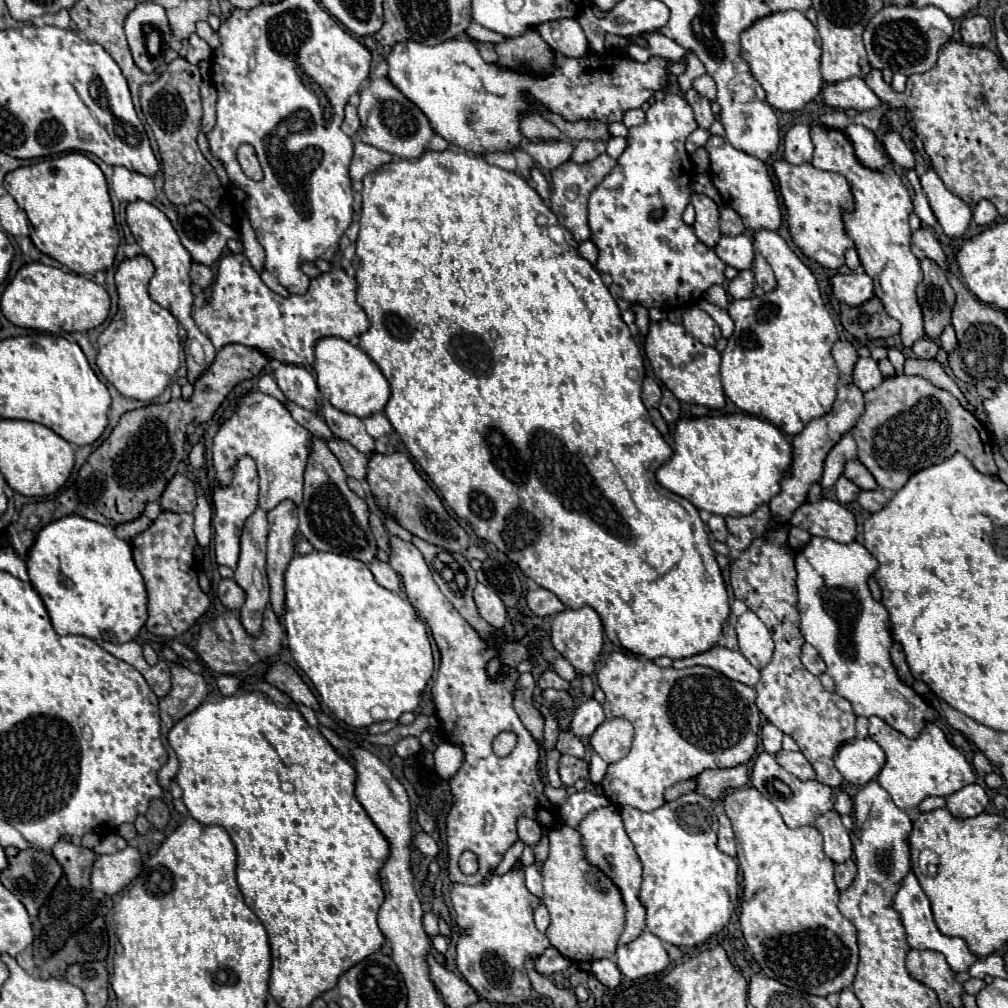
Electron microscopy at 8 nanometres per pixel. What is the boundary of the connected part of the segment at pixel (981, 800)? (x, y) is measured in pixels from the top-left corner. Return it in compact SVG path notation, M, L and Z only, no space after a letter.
M973 783L967 785L963 789L959 789L957 793L949 795L947 799L947 809L951 811L951 815L959 817L959 819L969 819L969 817L977 817L985 811L985 807L989 805L989 797L983 791L981 785Z

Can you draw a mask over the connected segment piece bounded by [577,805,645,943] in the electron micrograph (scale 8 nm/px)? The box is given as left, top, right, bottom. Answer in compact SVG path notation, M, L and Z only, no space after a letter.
M609 805L607 809L599 809L599 813L591 813L591 817L583 819L583 825L579 825L577 829L583 837L583 847L587 853L587 859L597 865L603 873L607 873L607 877L611 877L611 881L615 881L615 885L619 887L623 901L627 905L627 923L625 923L625 931L621 935L621 943L629 943L633 939L637 939L643 929L645 929L645 909L639 901L639 885L641 885L641 865L639 859L635 857L635 847L631 845L627 833L623 833L623 821L619 817L619 811L615 805Z

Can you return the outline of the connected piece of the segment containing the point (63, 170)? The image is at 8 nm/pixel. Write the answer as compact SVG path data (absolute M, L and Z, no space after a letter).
M67 153L51 161L19 167L5 177L7 193L25 209L30 238L45 255L79 275L93 275L113 265L119 233L105 175L97 163L83 153Z

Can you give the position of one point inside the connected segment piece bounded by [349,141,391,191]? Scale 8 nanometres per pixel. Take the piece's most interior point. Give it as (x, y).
(366, 159)

